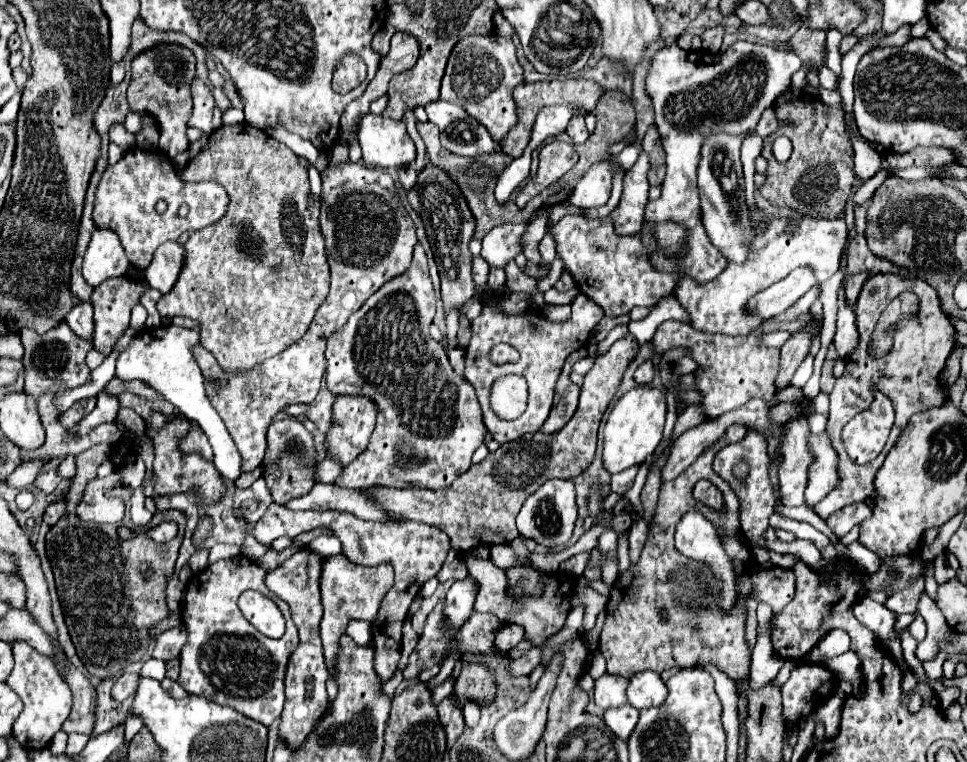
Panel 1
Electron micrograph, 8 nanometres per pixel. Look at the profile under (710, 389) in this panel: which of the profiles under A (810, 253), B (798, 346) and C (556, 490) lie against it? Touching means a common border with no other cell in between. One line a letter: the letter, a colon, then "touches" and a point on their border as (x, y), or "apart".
A: touches (721, 333)
B: touches (777, 370)
C: apart

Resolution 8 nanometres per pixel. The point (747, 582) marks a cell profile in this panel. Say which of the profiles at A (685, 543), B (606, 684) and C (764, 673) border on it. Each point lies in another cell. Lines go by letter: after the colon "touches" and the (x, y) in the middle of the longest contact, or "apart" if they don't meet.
A: touches (705, 564)
B: touches (618, 675)
C: touches (749, 665)

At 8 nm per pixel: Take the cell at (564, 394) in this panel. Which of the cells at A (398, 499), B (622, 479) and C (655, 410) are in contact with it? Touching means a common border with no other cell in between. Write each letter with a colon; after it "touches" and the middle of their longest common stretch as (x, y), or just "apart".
A: touches (569, 419)
B: apart
C: apart

